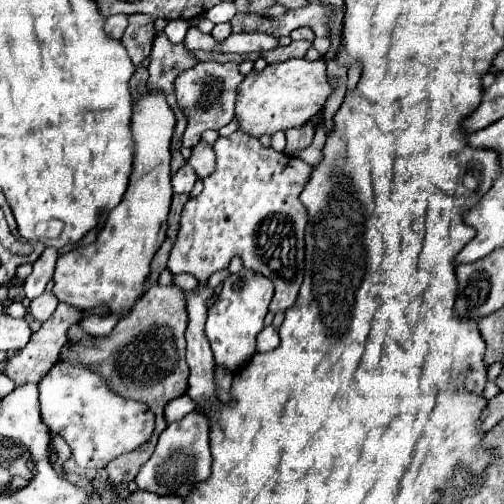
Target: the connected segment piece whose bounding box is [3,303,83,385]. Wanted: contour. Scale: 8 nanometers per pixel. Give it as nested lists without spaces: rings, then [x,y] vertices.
[[[59,303],[57,311],[41,325],[41,329],[39,329],[37,333],[31,335],[29,345],[23,347],[21,351],[17,351],[11,359],[7,359],[7,365],[5,365],[3,373],[5,373],[7,377],[11,377],[11,379],[15,381],[15,385],[39,383],[39,381],[47,375],[47,371],[51,369],[51,365],[57,363],[61,349],[63,349],[65,343],[67,343],[67,329],[69,329],[73,323],[79,323],[79,321],[81,321],[81,315],[83,315],[81,309],[75,309],[75,307],[67,305],[67,303]]]

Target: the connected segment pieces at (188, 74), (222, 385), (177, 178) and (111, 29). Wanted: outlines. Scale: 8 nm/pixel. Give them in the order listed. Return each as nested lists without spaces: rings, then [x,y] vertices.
[[[197,63],[195,67],[187,69],[183,75],[175,79],[175,95],[179,109],[187,115],[187,129],[183,135],[183,147],[195,147],[201,139],[201,133],[207,129],[219,131],[223,125],[227,125],[235,115],[235,101],[239,85],[245,77],[239,73],[237,63]]]
[[[215,365],[215,381],[219,385],[219,401],[229,401],[229,387],[231,387],[231,379],[233,379],[233,371],[229,369],[219,369],[219,365]]]
[[[183,165],[183,167],[179,169],[179,173],[173,175],[175,193],[187,193],[187,195],[189,195],[189,193],[193,191],[193,185],[195,185],[197,179],[199,179],[199,177],[197,177],[195,169],[191,169],[189,165]]]
[[[115,15],[115,17],[105,19],[105,33],[113,39],[119,39],[125,27],[127,27],[127,15]]]

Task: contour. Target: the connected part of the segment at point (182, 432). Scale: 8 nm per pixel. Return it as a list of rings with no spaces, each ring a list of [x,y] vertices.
[[[187,413],[185,419],[179,419],[161,433],[159,443],[151,459],[141,467],[135,477],[138,489],[158,495],[181,495],[187,497],[197,483],[209,479],[211,475],[211,449],[209,449],[209,423],[201,413]]]

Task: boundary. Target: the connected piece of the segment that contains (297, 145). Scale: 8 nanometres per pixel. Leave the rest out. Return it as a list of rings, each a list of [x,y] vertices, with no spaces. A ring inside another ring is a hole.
[[[309,121],[309,123],[301,125],[301,127],[287,129],[285,135],[287,135],[285,153],[287,155],[295,155],[299,149],[305,149],[313,141],[313,137],[315,137],[315,125]]]

